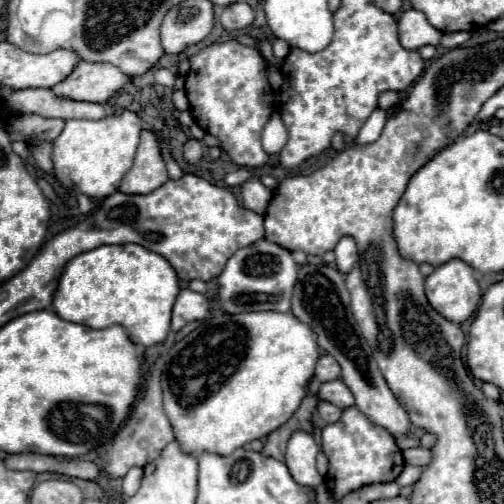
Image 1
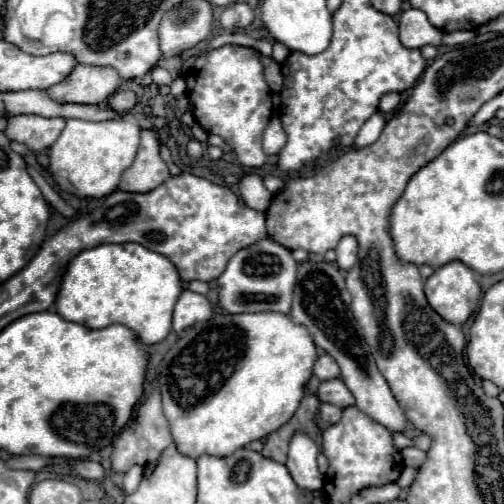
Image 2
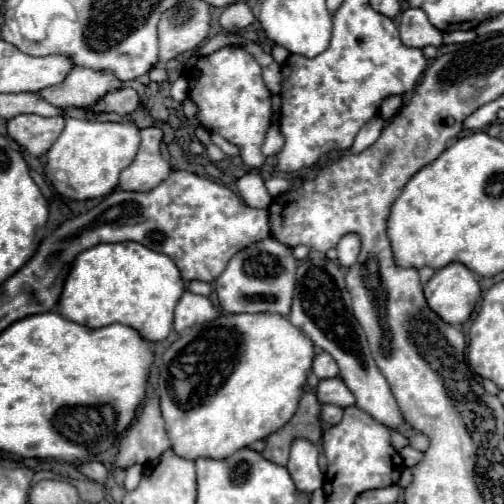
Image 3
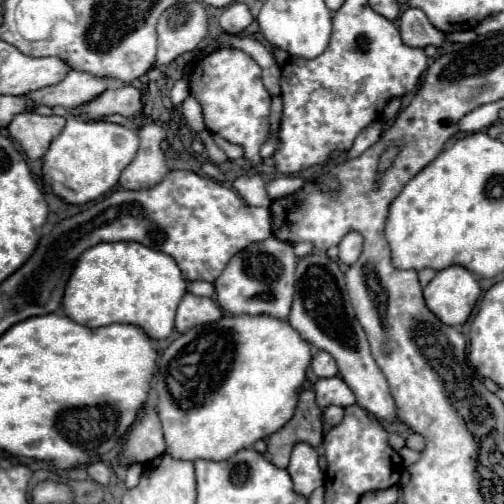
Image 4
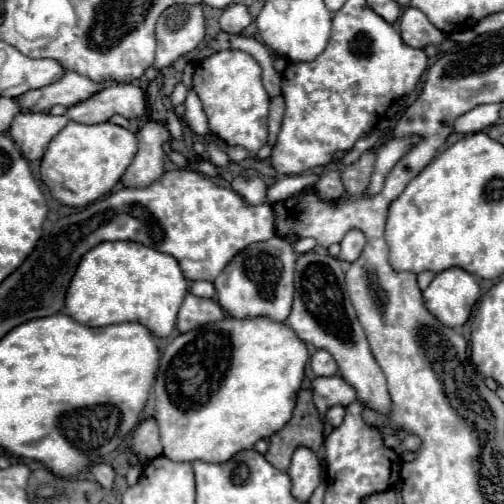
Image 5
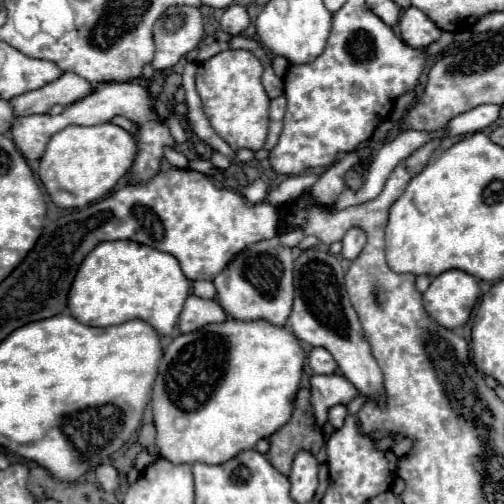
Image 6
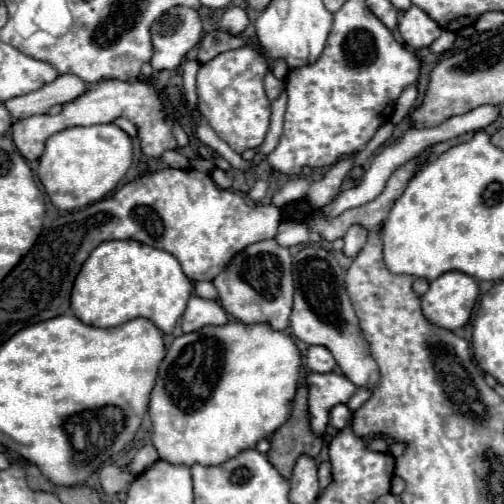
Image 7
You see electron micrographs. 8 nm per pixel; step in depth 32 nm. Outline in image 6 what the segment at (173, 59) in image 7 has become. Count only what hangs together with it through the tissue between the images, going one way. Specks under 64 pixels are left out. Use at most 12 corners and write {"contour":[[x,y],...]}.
{"contour":[[172,6],[154,24],[154,70],[170,70],[204,36],[192,6]]}

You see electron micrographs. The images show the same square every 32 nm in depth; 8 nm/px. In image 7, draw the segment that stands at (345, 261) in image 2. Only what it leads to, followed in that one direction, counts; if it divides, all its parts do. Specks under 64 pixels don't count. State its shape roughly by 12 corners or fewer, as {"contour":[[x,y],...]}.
{"contour":[[360,224],[344,234],[346,256],[354,258],[366,244],[368,230]]}

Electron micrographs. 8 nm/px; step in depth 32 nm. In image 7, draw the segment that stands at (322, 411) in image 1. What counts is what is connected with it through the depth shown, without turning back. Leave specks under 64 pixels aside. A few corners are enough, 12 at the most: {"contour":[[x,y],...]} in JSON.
{"contour":[[338,404],[330,412],[330,424],[344,430],[352,412],[346,404]]}

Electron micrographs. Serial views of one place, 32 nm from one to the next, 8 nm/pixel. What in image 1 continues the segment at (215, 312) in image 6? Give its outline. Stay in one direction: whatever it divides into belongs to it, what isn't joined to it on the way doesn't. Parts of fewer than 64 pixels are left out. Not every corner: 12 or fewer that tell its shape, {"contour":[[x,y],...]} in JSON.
{"contour":[[182,288],[174,310],[172,330],[210,318],[204,294]]}

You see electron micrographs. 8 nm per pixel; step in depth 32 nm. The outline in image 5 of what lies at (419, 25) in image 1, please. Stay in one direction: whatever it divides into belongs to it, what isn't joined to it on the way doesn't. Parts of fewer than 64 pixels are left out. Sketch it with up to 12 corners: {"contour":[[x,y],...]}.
{"contour":[[406,8],[400,36],[412,48],[440,44],[438,30],[418,8]]}

